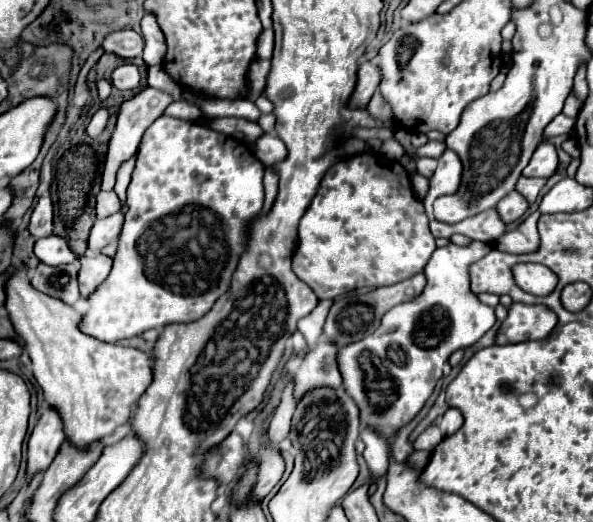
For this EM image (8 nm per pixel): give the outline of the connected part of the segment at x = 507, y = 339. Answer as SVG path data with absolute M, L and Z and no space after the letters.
M513 303L507 319L501 323L495 343L521 343L529 339L547 337L557 323L557 315L543 305L521 305Z

